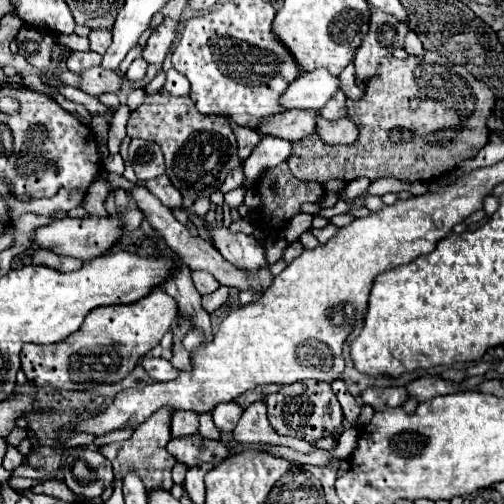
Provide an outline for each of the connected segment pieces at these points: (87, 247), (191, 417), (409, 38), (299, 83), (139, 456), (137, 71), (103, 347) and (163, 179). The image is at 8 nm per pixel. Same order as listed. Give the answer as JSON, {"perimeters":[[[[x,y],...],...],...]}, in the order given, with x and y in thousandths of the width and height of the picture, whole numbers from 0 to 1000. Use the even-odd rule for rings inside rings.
{"perimeters":[[[[127,431],[127,435],[107,435],[87,450],[71,450],[63,466],[63,482],[67,490],[95,494],[115,506],[139,506],[139,510],[175,518],[210,502],[238,470],[242,470],[242,458],[234,450],[234,431],[210,431],[210,435],[206,431],[171,431],[171,435]]],[[[345,815],[341,819],[341,867],[385,863],[393,855],[393,819],[385,815]]],[[[813,62],[813,65],[806,69],[802,97],[806,97],[806,105],[810,105],[810,109],[841,109],[841,105],[845,105],[845,97],[841,97],[837,81],[829,77],[829,69],[825,69],[821,62]]],[[[623,137],[575,165],[560,188],[560,208],[567,216],[639,216],[675,177],[675,153],[663,153],[651,137]]],[[[313,812],[313,819],[302,819],[282,843],[266,851],[258,871],[194,887],[194,895],[222,915],[230,950],[246,950],[254,938],[270,938],[282,950],[290,978],[302,978],[306,970],[341,970],[345,954],[337,946],[337,935],[349,915],[329,895],[329,879],[337,875],[337,815],[341,812]]],[[[274,113],[274,117],[266,117],[262,121],[262,129],[254,133],[254,141],[250,141],[250,157],[254,161],[282,161],[282,153],[290,149],[290,121],[282,117],[282,113]]],[[[306,569],[298,585],[266,605],[206,605],[171,625],[163,653],[131,669],[115,685],[48,685],[40,700],[44,736],[52,752],[71,768],[103,772],[163,772],[155,760],[226,760],[246,752],[270,720],[306,692],[341,641],[353,629],[353,601],[325,581],[321,569]]],[[[329,347],[298,355],[298,359],[290,359],[290,367],[294,367],[298,383],[321,399],[321,407],[329,407],[337,415],[361,411],[361,387],[353,383],[353,375],[337,363],[337,355]]]]}

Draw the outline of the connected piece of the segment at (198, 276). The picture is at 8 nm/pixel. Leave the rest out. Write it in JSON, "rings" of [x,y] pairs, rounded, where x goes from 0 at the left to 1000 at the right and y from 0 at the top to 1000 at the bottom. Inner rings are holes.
{"rings":[[[381,538],[381,558],[397,585],[413,585],[437,569],[437,562],[417,542],[405,542],[405,538]]]}

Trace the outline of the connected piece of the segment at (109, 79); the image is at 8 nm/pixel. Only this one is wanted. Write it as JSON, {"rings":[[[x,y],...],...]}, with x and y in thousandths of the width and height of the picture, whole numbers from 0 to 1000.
{"rings":[[[202,133],[163,141],[159,157],[163,157],[159,177],[187,192],[198,192],[202,185],[234,185],[242,173],[242,153],[230,141],[214,141]]]}

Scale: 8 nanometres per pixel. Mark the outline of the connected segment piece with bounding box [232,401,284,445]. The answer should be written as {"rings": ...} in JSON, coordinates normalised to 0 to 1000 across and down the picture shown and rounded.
{"rings":[[[508,796],[500,804],[492,804],[468,843],[468,851],[460,855],[464,871],[472,879],[540,879],[540,883],[560,883],[563,867],[556,867],[532,839],[528,827],[528,804],[524,796]]]}

